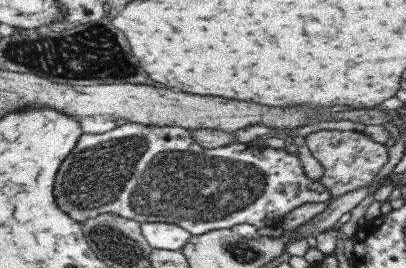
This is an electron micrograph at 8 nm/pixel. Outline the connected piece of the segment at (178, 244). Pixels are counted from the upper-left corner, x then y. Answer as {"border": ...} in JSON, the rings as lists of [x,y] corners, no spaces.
{"border":[[[143,223],[142,231],[153,249],[183,250],[193,237],[183,227],[169,223]]]}

